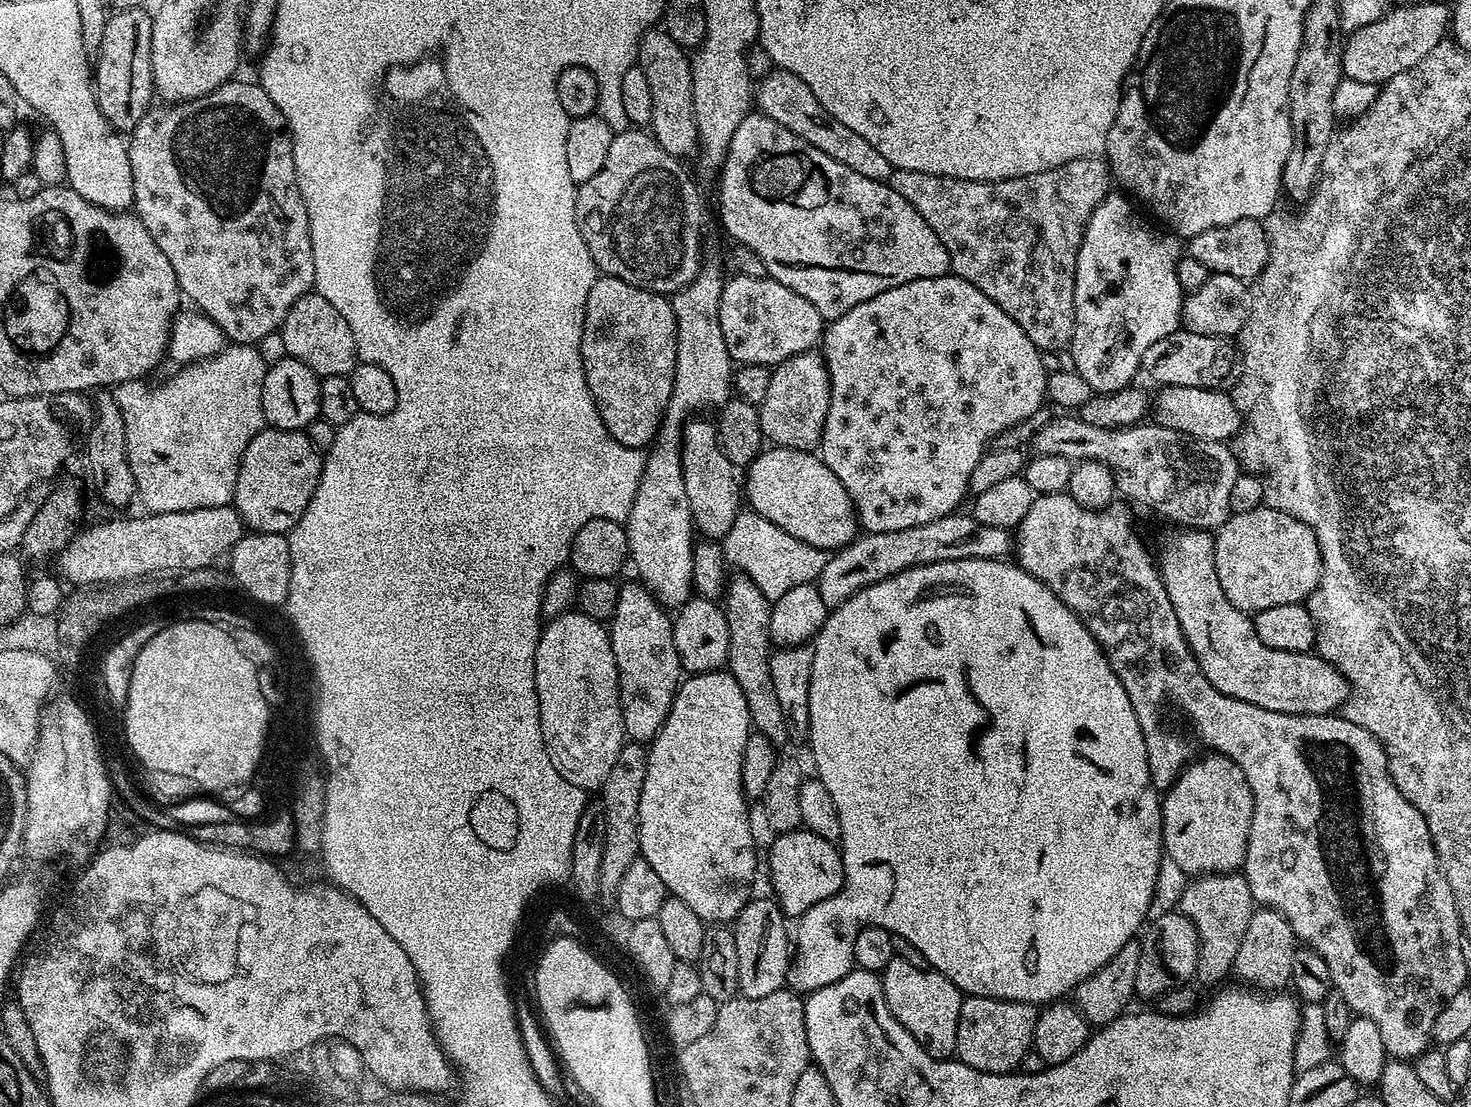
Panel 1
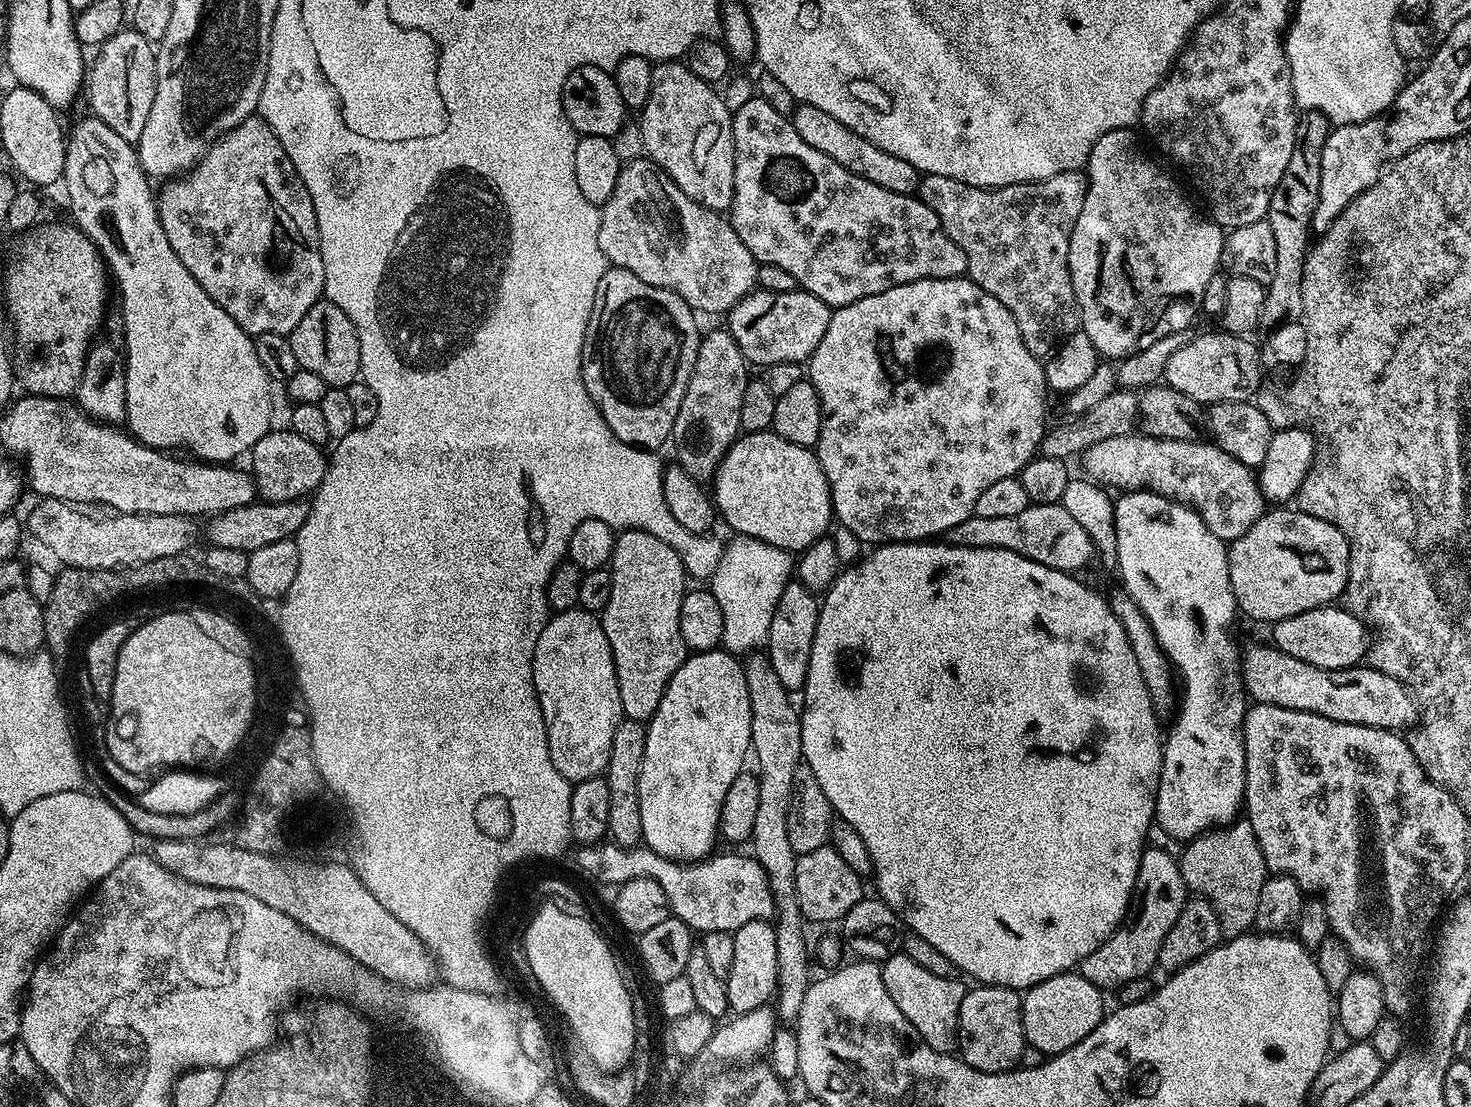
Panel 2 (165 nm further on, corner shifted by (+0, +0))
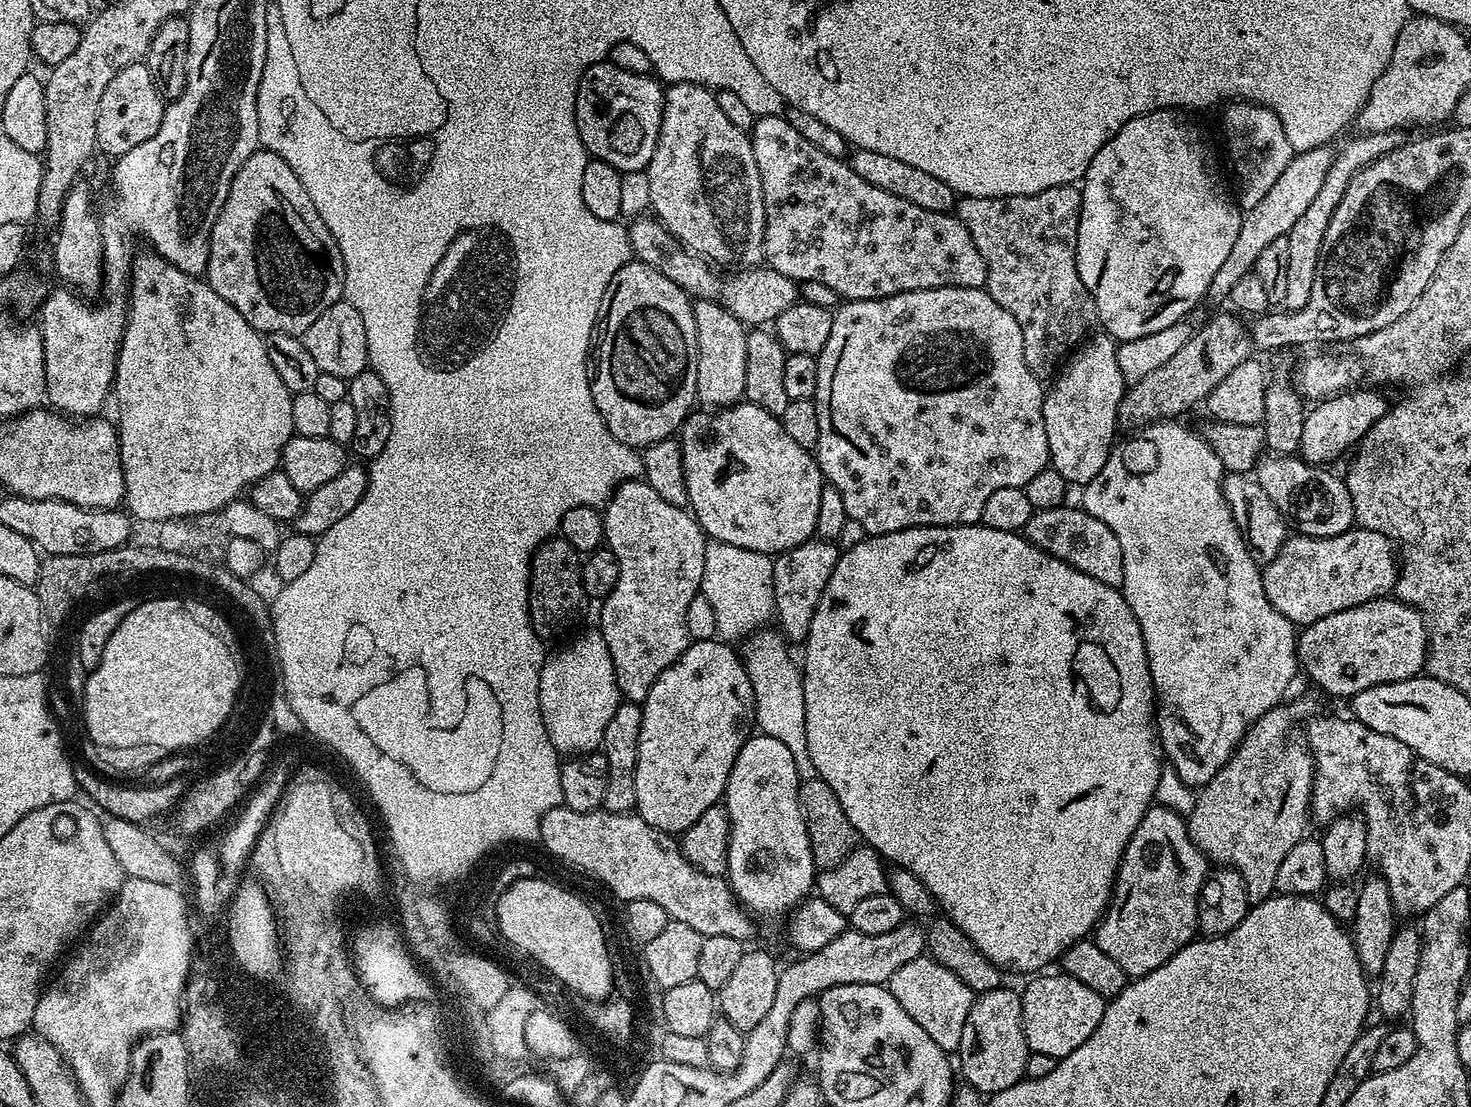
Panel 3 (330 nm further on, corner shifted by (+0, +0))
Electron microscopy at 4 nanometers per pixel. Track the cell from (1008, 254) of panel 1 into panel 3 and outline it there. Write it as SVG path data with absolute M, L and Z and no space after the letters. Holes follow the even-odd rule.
M1063 184L1050 186L1050 190L1042 190L1038 194L1002 198L962 196L957 199L954 209L954 214L964 223L966 230L970 230L982 258L986 258L987 292L992 295L994 302L998 302L998 306L1002 306L1002 310L1010 310L1010 314L1014 314L1014 322L1018 322L1022 330L1026 366L1030 366L1041 382L1057 375L1062 361L1093 331L1092 323L1095 325L1098 320L1094 298L1086 286L1082 286L1076 265L1082 206L1080 194L1081 189L1076 184Z

